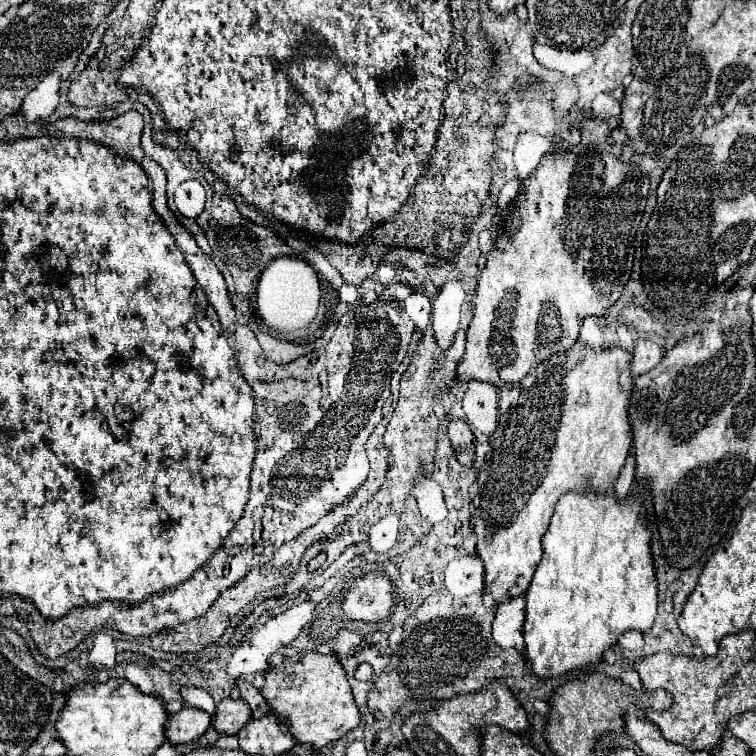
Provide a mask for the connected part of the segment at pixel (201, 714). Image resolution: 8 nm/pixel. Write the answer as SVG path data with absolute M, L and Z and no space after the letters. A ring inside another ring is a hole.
M184 707L180 713L170 715L170 719L166 723L166 737L172 745L192 743L206 733L206 729L212 725L212 721L214 721L212 715L202 709Z

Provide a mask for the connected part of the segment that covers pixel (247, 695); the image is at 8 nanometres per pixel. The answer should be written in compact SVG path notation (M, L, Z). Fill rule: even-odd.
M238 679L236 683L238 683L238 687L240 687L240 695L242 695L242 699L248 701L248 705L250 705L254 717L266 715L266 713L270 711L270 707L266 705L266 699L262 697L260 689L256 689L252 683L248 683L248 681L244 681L244 679ZM260 705L262 705L262 709L260 709Z

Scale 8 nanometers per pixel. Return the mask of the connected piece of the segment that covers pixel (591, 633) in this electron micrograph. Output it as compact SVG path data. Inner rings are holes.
M612 491L606 495L596 495L596 493L566 493L558 503L556 511L552 515L550 527L542 537L542 559L536 567L536 573L532 577L532 585L526 591L526 623L524 623L524 643L526 643L526 661L532 669L532 673L538 679L548 679L548 677L560 677L570 671L584 671L584 669L594 669L598 663L604 659L604 651L612 649L620 635L626 631L642 631L646 633L652 627L652 621L656 617L656 579L654 579L654 561L650 555L650 531L646 531L642 509L640 509L640 499L626 497L618 501Z

